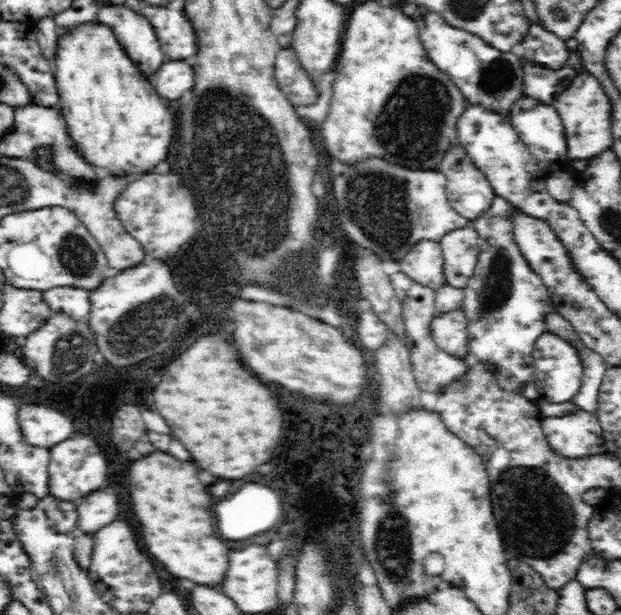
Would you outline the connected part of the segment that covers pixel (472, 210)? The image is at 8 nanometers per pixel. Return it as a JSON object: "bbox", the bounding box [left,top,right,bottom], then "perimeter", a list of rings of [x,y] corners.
{"bbox":[438,143,496,221],"perimeter":[[[460,143],[446,151],[438,171],[446,174],[448,201],[463,218],[470,221],[480,218],[496,198],[485,175],[472,163]]]}

